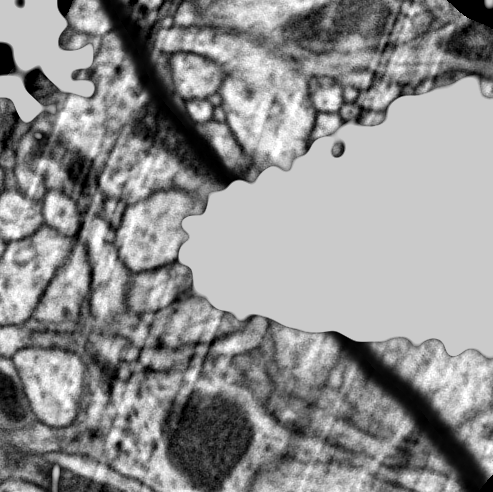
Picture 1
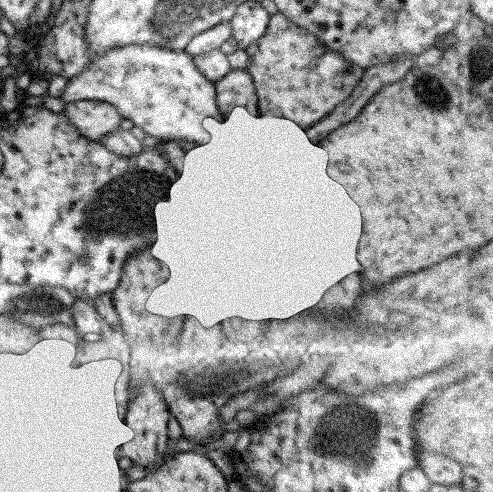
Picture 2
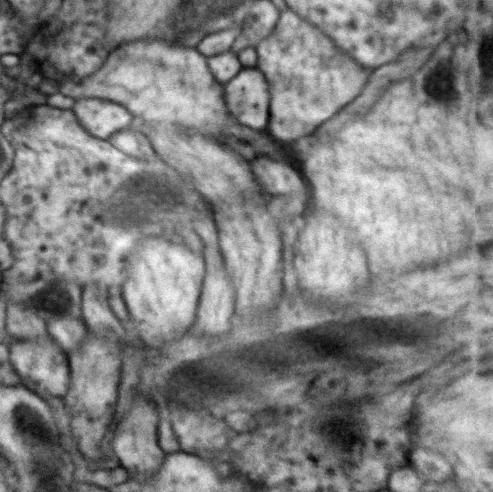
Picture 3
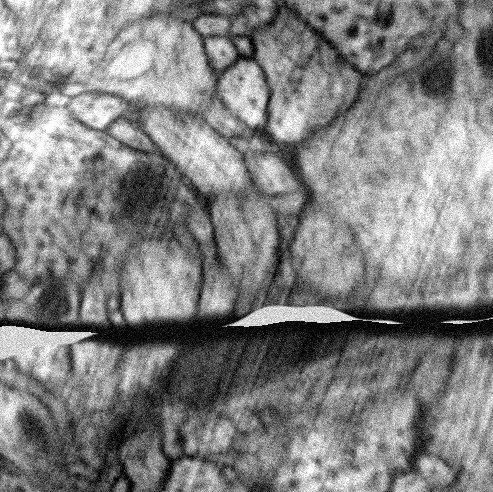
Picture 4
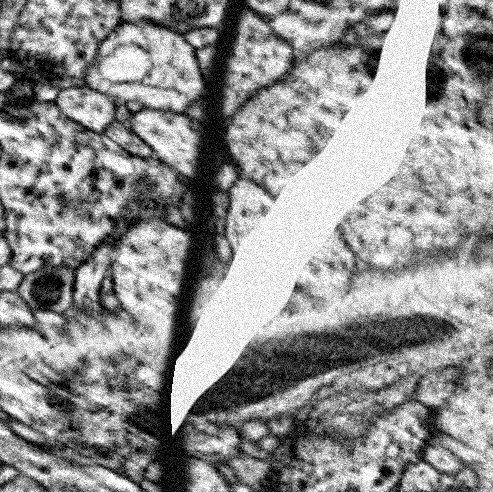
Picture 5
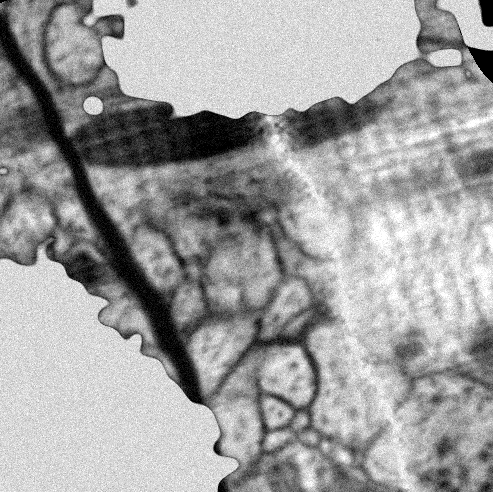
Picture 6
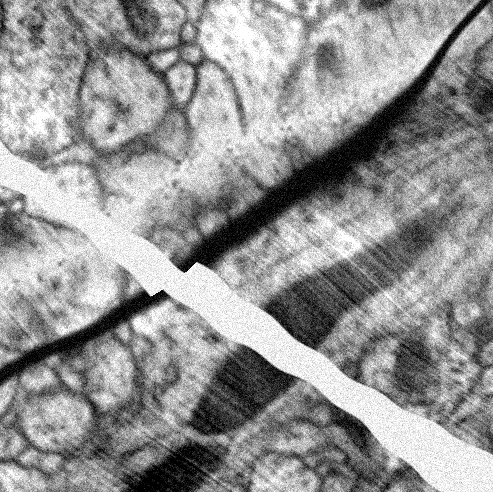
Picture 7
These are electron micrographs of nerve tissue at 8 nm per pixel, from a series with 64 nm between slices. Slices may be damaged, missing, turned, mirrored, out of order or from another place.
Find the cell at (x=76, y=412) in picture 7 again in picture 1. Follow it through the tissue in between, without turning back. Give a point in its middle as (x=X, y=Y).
(x=13, y=217)

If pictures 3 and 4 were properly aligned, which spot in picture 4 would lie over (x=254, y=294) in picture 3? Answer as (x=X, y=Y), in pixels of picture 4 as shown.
(x=251, y=301)

